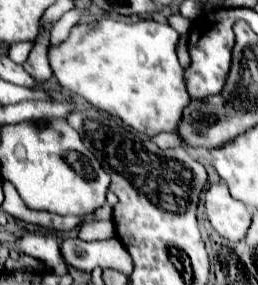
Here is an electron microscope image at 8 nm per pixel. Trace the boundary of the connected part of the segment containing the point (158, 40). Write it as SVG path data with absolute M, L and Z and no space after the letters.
M97 20L73 26L69 38L49 50L49 62L63 90L83 96L137 132L157 136L161 132L177 132L183 108L191 100L175 54L177 40L177 30L155 20L139 20L135 24Z

